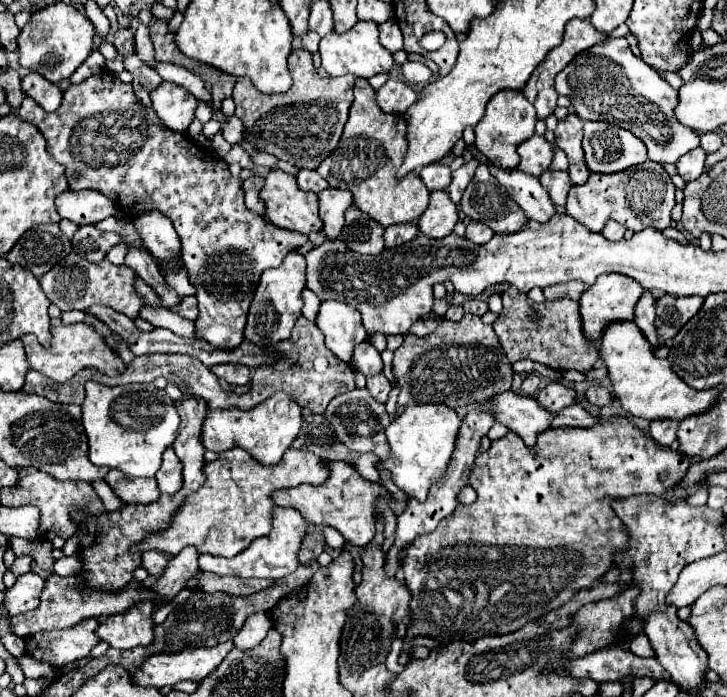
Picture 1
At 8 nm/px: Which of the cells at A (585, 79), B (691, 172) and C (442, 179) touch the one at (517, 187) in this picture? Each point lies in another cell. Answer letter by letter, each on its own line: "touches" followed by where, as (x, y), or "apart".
A: apart
B: apart
C: apart

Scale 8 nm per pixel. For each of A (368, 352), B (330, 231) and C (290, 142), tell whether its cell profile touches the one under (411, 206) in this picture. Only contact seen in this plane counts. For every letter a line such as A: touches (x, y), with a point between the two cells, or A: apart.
A: apart
B: touches (346, 191)
C: touches (343, 127)

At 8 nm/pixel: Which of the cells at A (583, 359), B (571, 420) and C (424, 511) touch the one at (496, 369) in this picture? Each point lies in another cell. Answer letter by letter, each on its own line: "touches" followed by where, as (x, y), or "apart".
A: touches (501, 345)
B: apart
C: touches (472, 408)

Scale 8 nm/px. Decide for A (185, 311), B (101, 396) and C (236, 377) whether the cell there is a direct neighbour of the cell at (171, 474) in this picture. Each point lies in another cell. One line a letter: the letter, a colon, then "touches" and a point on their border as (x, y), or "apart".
A: apart
B: touches (161, 460)
C: apart

